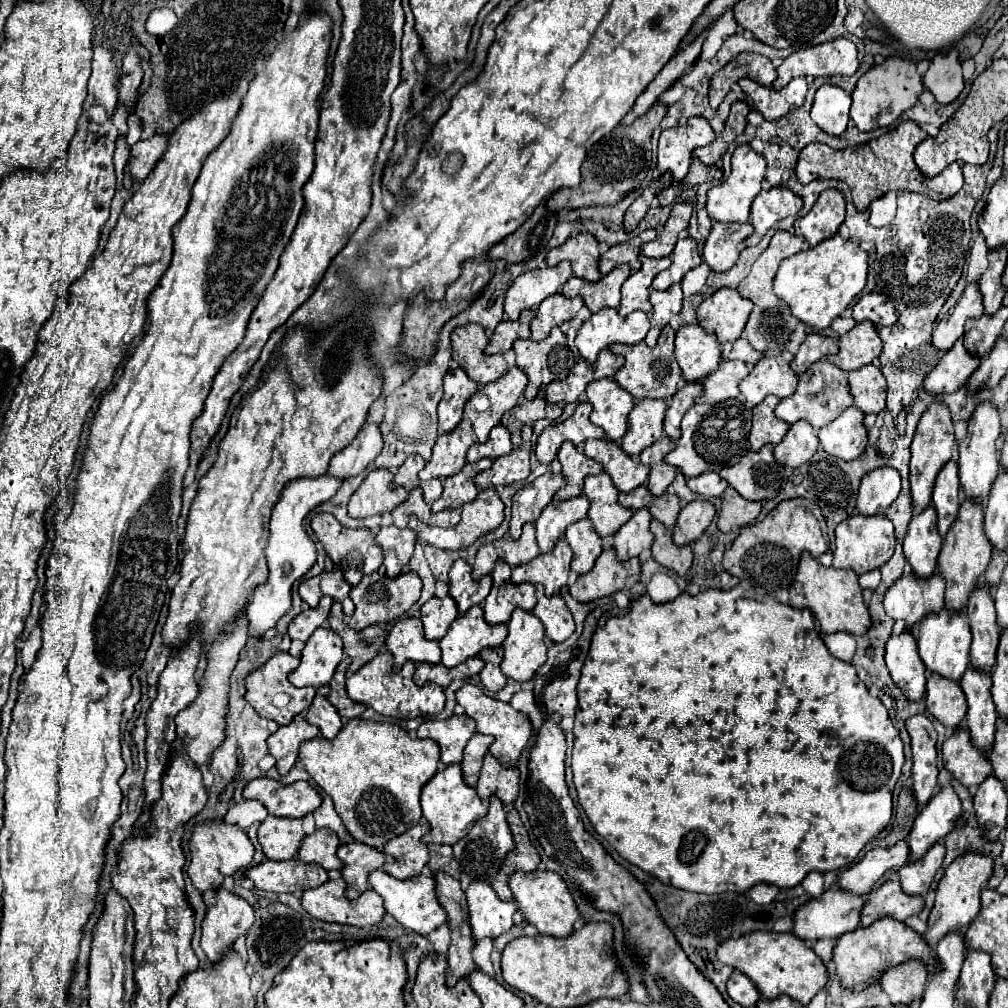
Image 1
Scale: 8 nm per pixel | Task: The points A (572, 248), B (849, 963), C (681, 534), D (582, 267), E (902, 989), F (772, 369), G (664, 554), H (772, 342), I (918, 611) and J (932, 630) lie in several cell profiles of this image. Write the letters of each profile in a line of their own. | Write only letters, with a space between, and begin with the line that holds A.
A D
B
C
E
F
G
H
I
J

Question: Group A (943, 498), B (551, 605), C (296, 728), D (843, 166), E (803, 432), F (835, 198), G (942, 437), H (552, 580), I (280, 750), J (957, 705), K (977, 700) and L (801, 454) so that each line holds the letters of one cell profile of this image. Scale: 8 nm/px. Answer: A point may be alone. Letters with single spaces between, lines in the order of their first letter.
A
B
C I
D
E L
F
G
H
J
K

